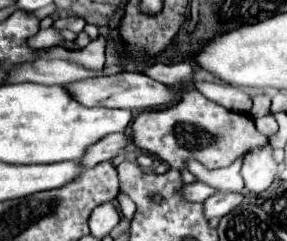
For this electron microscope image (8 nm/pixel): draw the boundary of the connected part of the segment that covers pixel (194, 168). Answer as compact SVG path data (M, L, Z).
M246 153L237 158L229 168L223 168L223 170L207 170L203 164L199 164L195 160L187 162L187 170L197 180L213 186L215 190L221 190L221 192L243 192L244 181L241 178L241 174L239 174L239 170L241 170Z

